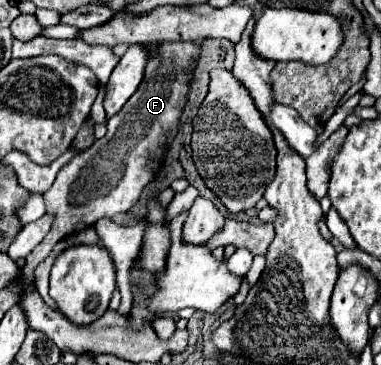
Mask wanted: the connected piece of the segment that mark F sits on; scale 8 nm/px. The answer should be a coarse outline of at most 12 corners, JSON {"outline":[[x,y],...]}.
{"outline":[[163,42],[107,134],[43,194],[55,220],[21,268],[61,238],[127,212],[173,142],[193,42]]}

